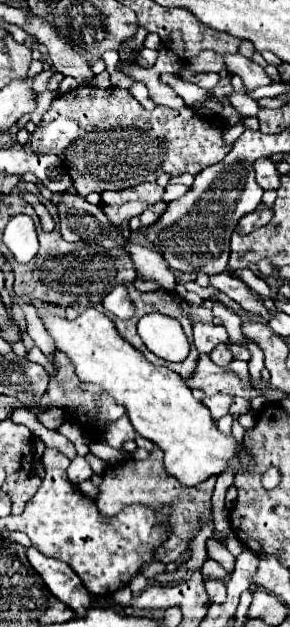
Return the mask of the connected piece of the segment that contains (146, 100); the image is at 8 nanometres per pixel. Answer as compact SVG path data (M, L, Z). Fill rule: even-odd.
M134 82L134 86L130 86L128 92L130 92L136 100L140 100L140 104L142 104L146 110L152 110L152 108L154 108L154 102L150 100L150 96L148 96L148 88L146 88L144 84Z

